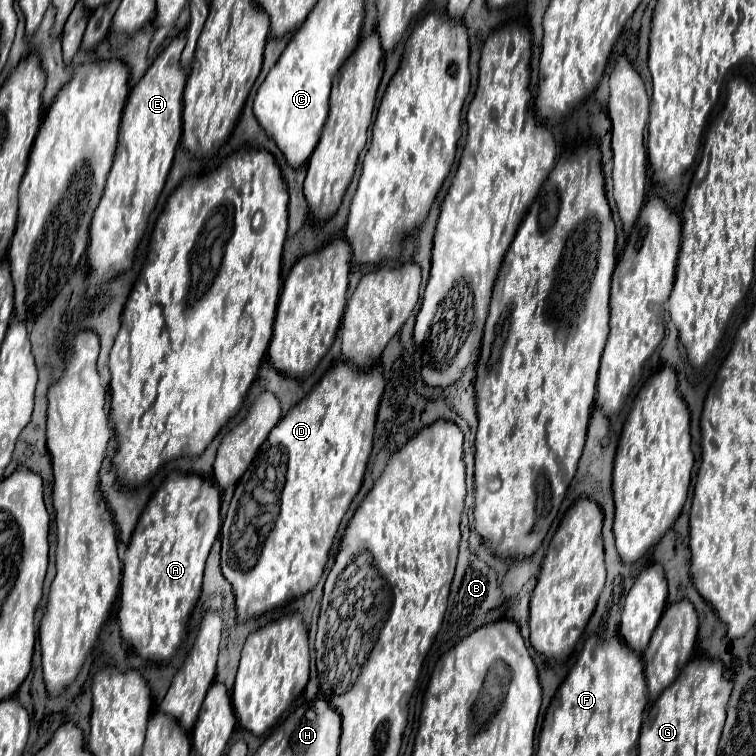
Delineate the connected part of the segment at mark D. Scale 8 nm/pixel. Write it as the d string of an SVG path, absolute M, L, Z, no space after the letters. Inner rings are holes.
M339 363L311 389L311 393L301 399L269 433L263 451L255 457L253 465L245 471L235 489L235 509L249 511L249 531L243 535L241 553L235 557L235 531L221 529L221 571L231 583L237 605L237 621L243 623L249 617L263 615L287 601L293 601L309 593L329 559L329 549L333 545L337 527L349 509L353 497L357 495L367 459L371 453L375 419L379 401L383 395L383 375L379 367L371 371L359 371L349 363ZM281 453L287 453L287 471L281 463Z

